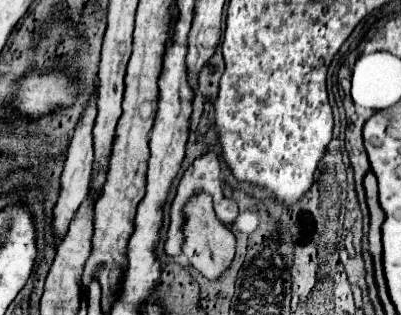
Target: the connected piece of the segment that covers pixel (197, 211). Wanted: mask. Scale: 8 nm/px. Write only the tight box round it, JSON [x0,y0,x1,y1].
[184,193,236,281]

